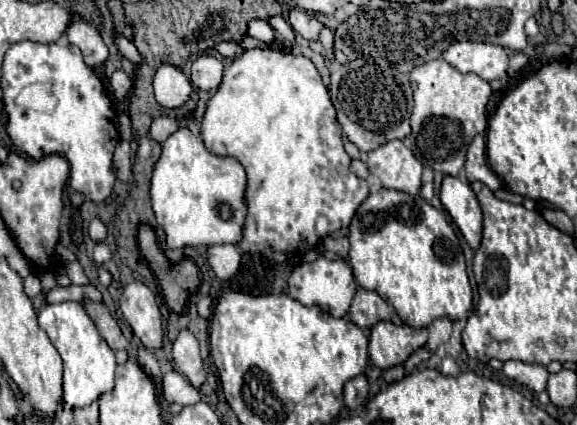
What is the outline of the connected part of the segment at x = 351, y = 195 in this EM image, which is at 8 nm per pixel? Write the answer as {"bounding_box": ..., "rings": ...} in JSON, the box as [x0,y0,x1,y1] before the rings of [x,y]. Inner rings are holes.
{"bounding_box":[201,48,369,254],"rings":[[[253,48],[237,56],[207,102],[201,136],[213,154],[239,160],[247,172],[247,216],[243,238],[239,242],[243,252],[271,250],[281,254],[301,254],[313,250],[327,234],[349,226],[355,210],[369,196],[369,182],[357,178],[349,168],[341,130],[335,124],[335,108],[321,82],[321,74],[305,56],[285,54],[273,48]]]}

